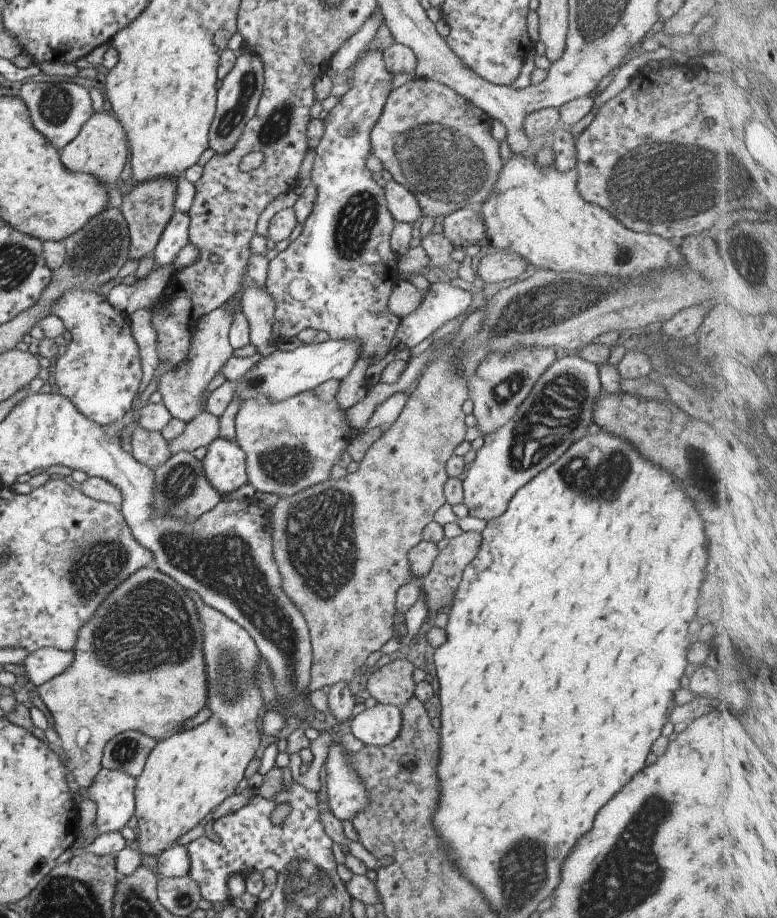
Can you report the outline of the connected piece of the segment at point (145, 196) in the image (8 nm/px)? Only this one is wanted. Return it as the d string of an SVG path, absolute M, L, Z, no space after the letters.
M153 178L149 182L133 183L133 188L122 197L120 210L127 224L129 237L127 260L139 260L152 254L159 235L175 211L173 202L176 184L175 178Z

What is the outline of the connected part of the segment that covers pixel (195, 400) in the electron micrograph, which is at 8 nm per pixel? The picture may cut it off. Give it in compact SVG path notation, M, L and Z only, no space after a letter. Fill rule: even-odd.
M246 278L237 294L227 298L222 306L197 318L185 360L175 370L168 370L157 378L157 392L161 394L163 406L167 408L173 418L187 423L204 410L206 400L203 394L205 394L205 388L232 354L227 336L231 326L231 314L233 314L231 310L233 308L241 310L241 294L245 288L249 288L248 283L249 278Z

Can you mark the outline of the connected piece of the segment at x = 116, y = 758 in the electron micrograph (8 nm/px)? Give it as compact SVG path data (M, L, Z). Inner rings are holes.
M125 731L115 734L102 750L101 769L120 770L137 780L147 754L153 750L155 743L152 738L139 732Z

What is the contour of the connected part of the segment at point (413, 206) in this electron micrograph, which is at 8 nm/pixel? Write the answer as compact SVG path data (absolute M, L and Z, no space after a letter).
M395 180L385 182L383 185L387 210L393 216L394 222L413 224L421 215L414 192L401 186L401 184L397 184Z

